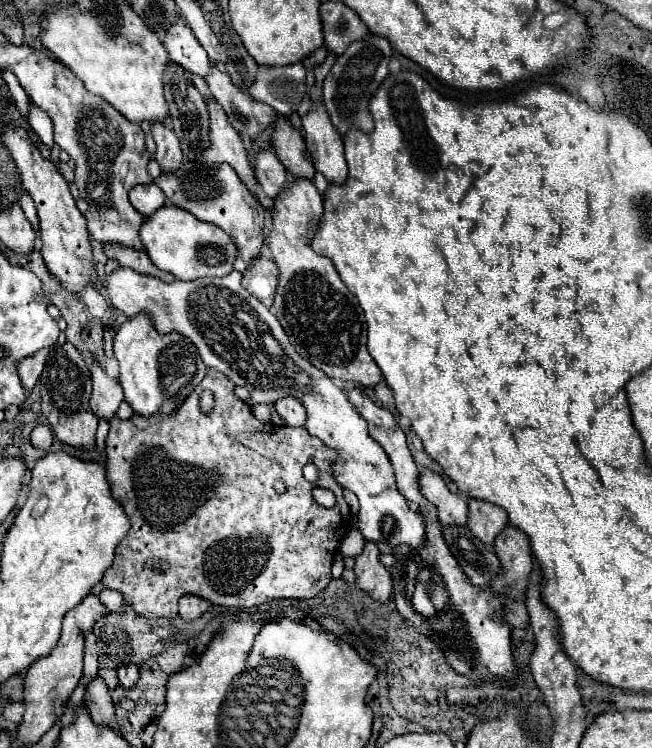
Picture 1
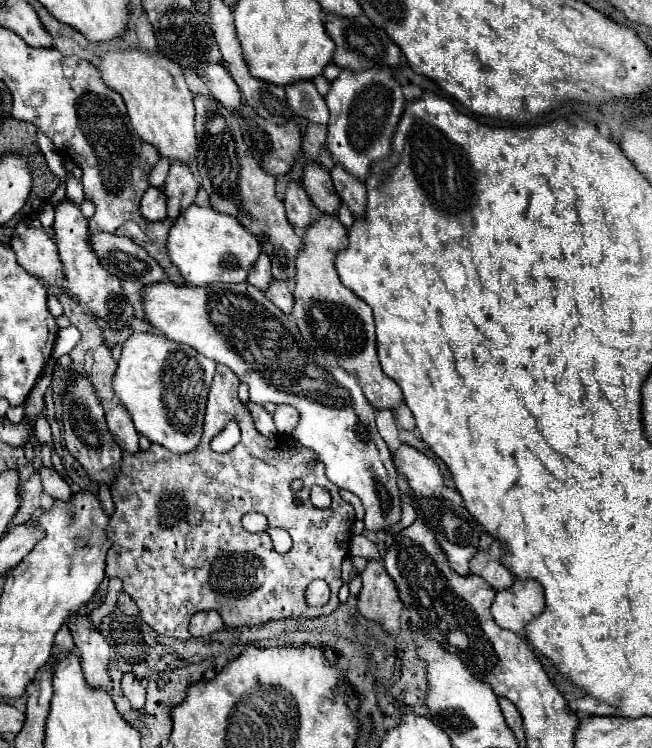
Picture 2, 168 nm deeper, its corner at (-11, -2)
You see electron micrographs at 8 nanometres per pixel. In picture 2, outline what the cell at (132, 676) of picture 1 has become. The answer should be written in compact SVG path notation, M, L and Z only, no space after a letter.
M124 674L122 678L122 692L130 700L132 710L142 710L146 700L146 690L140 686L140 682L132 674Z

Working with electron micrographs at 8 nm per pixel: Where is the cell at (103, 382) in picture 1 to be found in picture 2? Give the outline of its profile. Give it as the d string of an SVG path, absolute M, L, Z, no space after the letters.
M120 404L116 408L112 408L110 414L106 414L106 424L114 436L114 442L122 450L132 452L132 454L138 452L138 434L132 426L132 420L128 418L128 412Z

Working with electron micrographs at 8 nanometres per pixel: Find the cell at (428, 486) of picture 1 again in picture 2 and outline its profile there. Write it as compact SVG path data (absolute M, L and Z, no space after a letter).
M400 444L392 452L392 460L394 460L398 476L404 478L416 494L426 498L440 496L444 482L442 482L440 468L436 466L432 458L428 458L426 454L418 452L416 448L408 444Z

